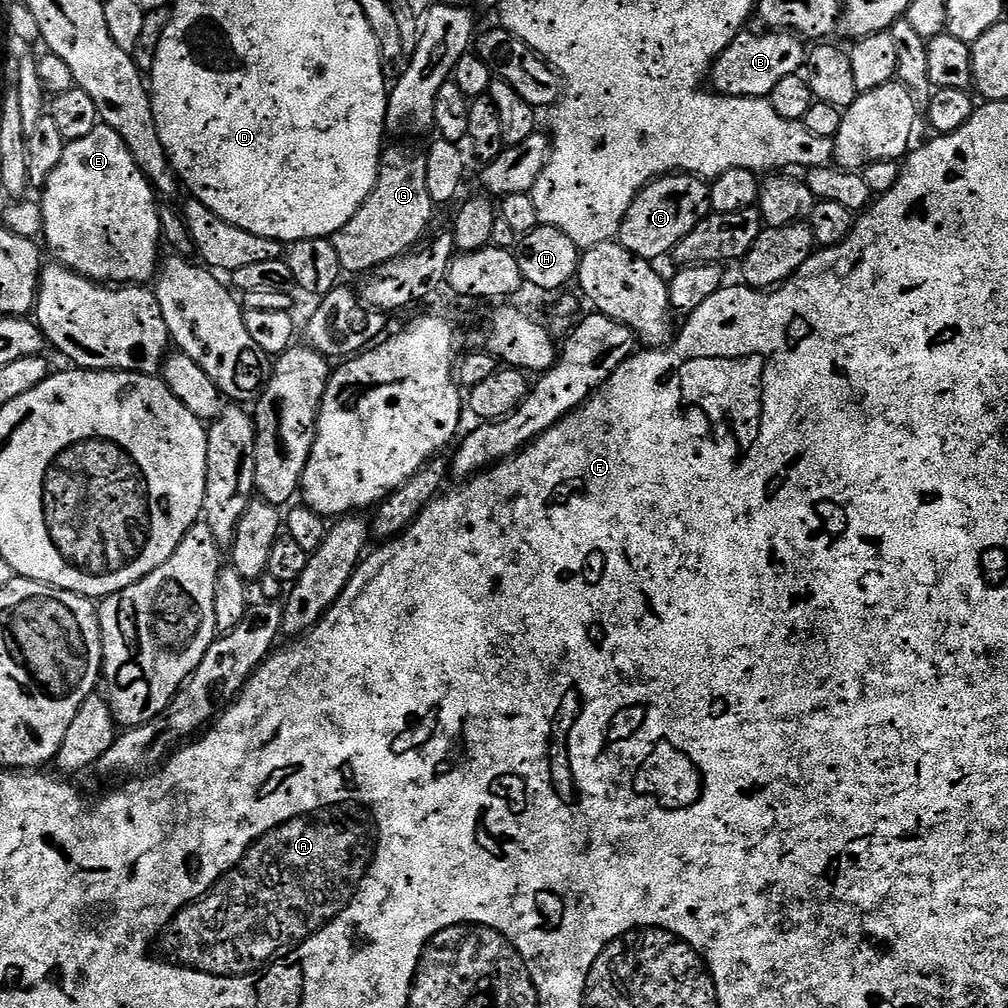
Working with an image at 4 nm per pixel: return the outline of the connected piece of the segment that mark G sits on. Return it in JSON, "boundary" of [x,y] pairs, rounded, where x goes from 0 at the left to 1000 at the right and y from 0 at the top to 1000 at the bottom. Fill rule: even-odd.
{"boundary":[[[404,142],[382,146],[377,152],[377,176],[369,186],[369,191],[359,204],[328,235],[335,248],[335,260],[342,271],[368,271],[383,260],[395,257],[418,241],[417,233],[425,226],[431,203],[427,188],[423,188],[423,154],[413,147],[404,147]]]}

